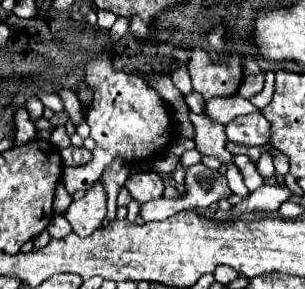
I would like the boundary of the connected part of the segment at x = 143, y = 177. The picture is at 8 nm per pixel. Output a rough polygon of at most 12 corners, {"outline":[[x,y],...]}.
{"outline":[[135,172],[125,188],[141,204],[163,196],[155,172]]}

